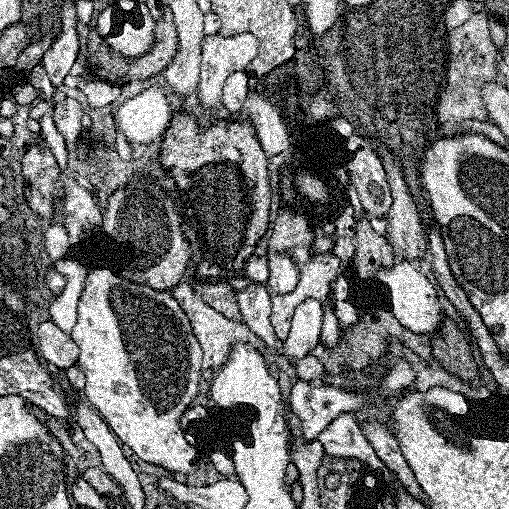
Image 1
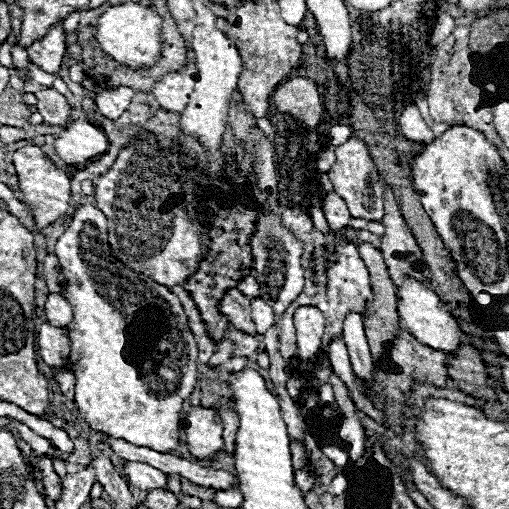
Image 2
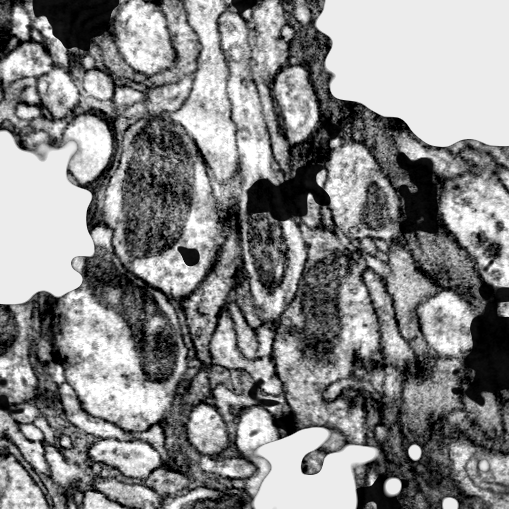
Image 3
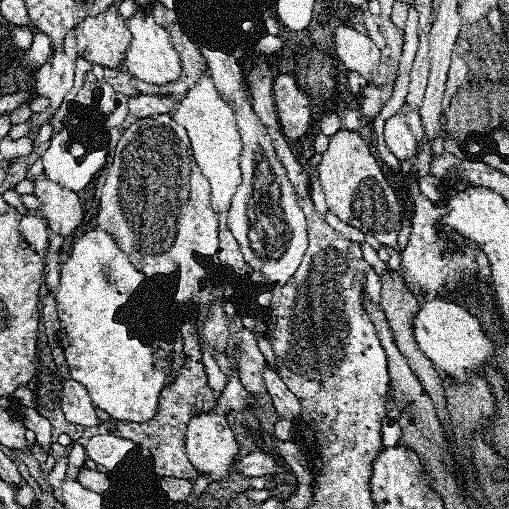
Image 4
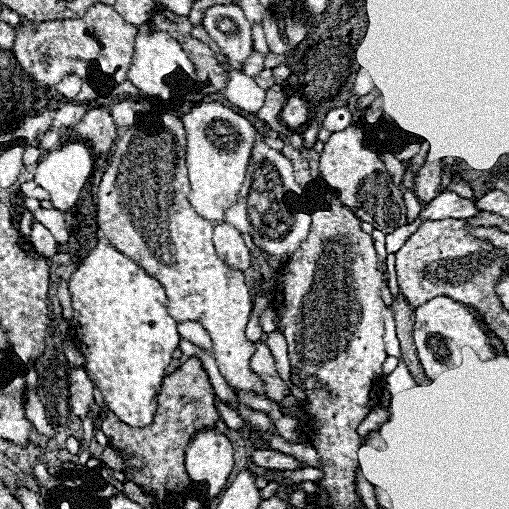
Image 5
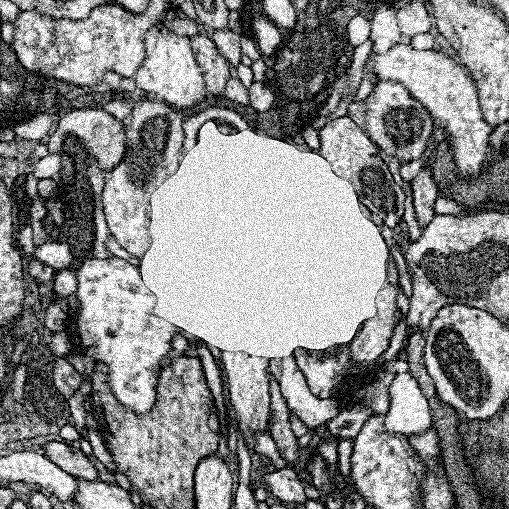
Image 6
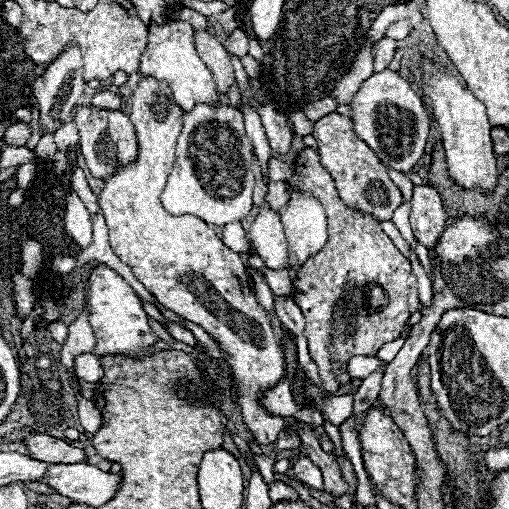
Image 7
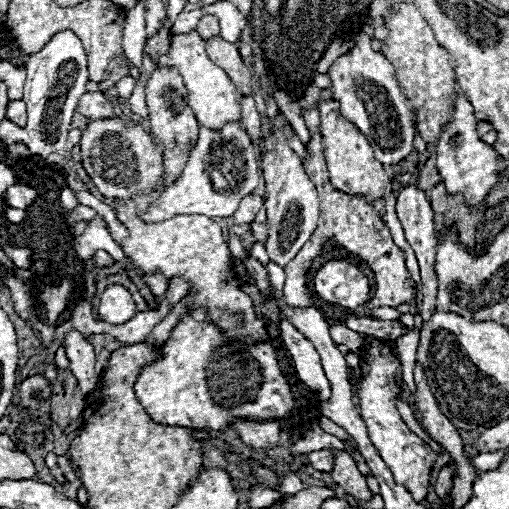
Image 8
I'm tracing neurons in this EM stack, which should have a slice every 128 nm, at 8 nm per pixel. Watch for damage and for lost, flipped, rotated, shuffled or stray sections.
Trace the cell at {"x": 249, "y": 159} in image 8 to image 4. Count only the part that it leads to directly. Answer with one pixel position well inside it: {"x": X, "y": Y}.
{"x": 209, "y": 121}

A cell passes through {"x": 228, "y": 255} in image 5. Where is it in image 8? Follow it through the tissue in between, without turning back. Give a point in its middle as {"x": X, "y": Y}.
{"x": 250, "y": 206}

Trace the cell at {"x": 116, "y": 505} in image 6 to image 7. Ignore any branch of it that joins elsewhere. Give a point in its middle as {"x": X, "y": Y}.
{"x": 81, "y": 482}

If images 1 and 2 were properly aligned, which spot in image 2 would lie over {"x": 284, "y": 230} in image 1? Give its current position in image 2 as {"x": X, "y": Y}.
{"x": 280, "y": 241}

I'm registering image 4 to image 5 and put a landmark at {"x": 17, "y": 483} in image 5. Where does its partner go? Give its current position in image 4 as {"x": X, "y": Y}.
{"x": 4, "y": 474}

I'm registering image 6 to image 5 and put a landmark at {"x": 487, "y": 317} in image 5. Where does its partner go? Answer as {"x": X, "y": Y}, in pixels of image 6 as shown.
{"x": 501, "y": 321}

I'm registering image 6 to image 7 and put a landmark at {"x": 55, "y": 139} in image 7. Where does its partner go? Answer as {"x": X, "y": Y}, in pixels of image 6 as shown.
{"x": 60, "y": 143}

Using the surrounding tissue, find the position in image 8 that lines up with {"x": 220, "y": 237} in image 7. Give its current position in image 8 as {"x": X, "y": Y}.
{"x": 223, "y": 233}

